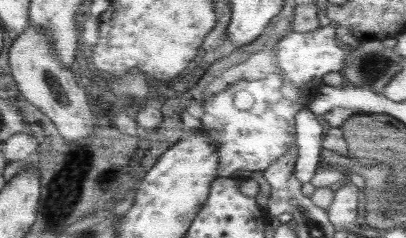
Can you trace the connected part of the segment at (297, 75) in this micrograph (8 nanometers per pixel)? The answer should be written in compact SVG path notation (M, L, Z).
M333 24L320 26L320 28L306 33L289 31L280 38L274 48L280 68L279 74L282 77L282 83L284 83L280 86L280 91L284 93L286 99L290 99L294 103L300 103L305 109L308 104L304 95L300 95L302 89L308 87L308 85L313 85L311 91L315 91L317 87L315 85L316 79L320 79L320 77L322 78L324 75L332 73L332 71L340 72L346 64L348 53L348 48L338 41L336 27Z

